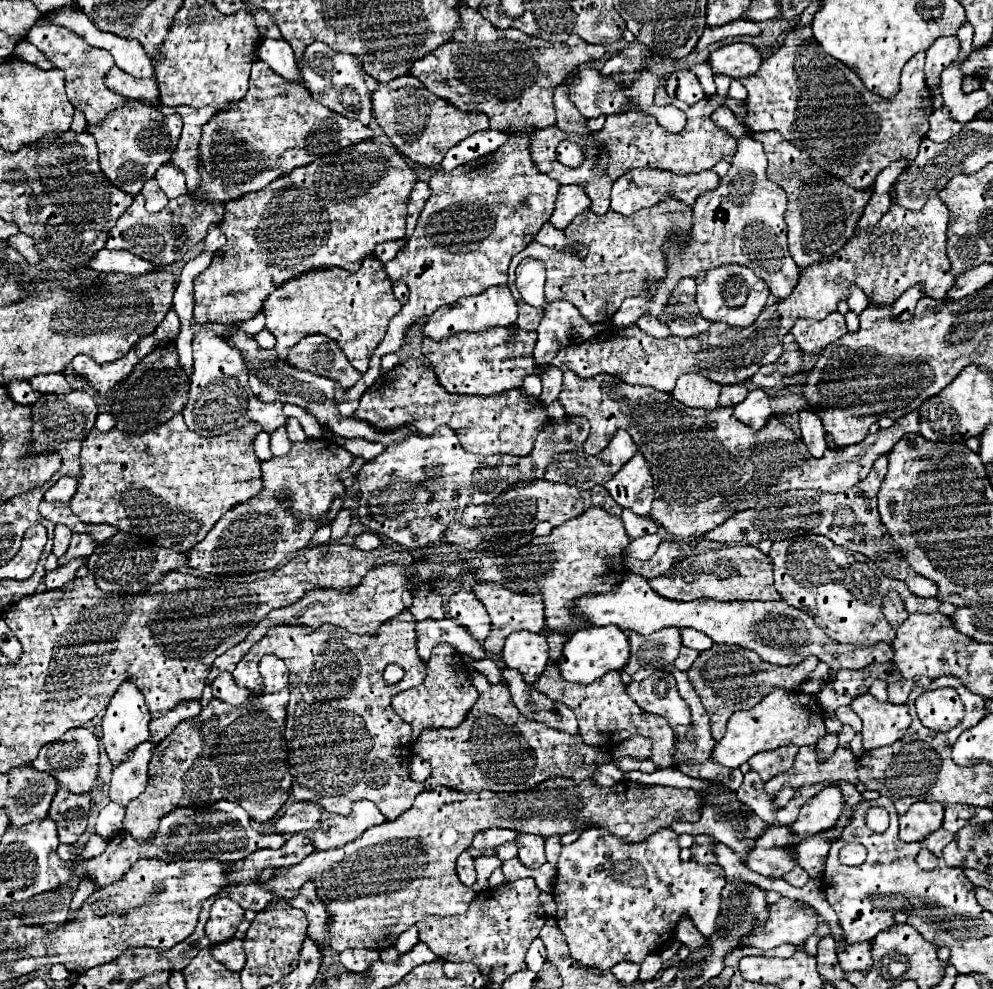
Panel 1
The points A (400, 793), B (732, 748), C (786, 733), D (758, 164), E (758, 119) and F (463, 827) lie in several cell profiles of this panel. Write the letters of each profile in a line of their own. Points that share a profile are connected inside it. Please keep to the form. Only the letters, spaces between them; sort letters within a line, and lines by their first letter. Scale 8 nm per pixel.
A
B C
D
E
F

